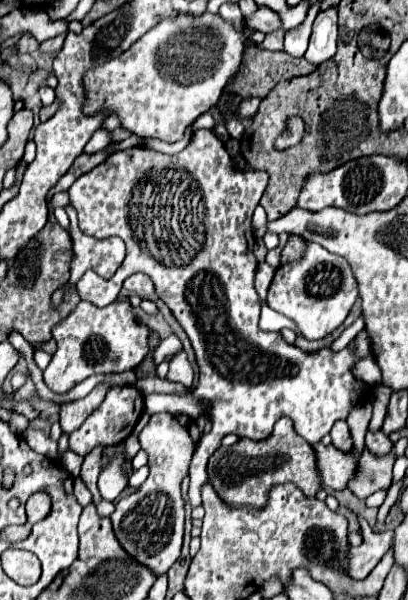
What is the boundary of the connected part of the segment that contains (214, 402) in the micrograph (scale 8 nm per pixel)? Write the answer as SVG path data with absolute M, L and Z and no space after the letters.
M200 129L196 131L190 145L176 155L162 155L142 147L130 147L126 151L112 153L90 173L78 177L68 189L72 207L78 211L82 233L92 235L96 239L120 237L126 243L128 251L124 263L118 267L110 281L104 281L100 275L96 275L96 271L88 269L76 283L80 299L96 307L106 307L108 303L116 301L126 277L130 277L138 269L154 269L152 283L158 297L170 307L172 315L182 325L194 347L196 361L200 367L200 381L196 387L190 388L188 395L144 395L144 409L148 415L160 411L172 411L182 415L186 413L192 419L210 415L212 429L200 439L188 469L188 497L192 507L202 503L200 491L202 485L208 481L208 459L220 447L222 437L226 437L228 433L252 441L262 441L272 435L272 427L280 417L290 417L294 423L294 431L300 437L304 437L308 443L318 443L330 431L330 427L336 421L346 419L350 409L354 409L354 405L358 405L368 393L368 387L362 381L356 381L350 371L356 361L366 355L372 355L370 339L364 331L360 331L360 335L350 343L350 347L338 353L324 347L318 355L310 355L294 345L288 345L278 331L270 333L258 327L262 301L254 289L254 273L258 261L252 253L250 221L266 185L266 171L236 171L232 167L228 151L218 141L214 131Z

